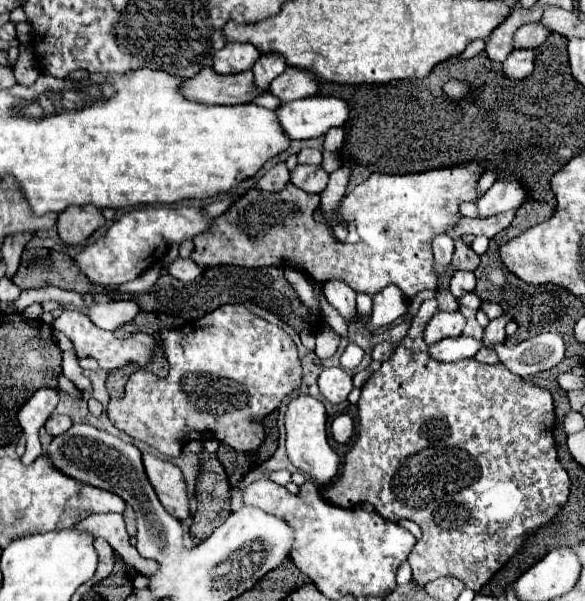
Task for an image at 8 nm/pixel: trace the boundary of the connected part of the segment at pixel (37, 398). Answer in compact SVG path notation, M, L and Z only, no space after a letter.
M39 389L19 411L19 425L23 433L27 435L27 449L21 461L25 465L33 463L41 455L41 443L39 443L39 429L45 425L45 421L51 417L55 405L59 401L59 393L53 389Z

